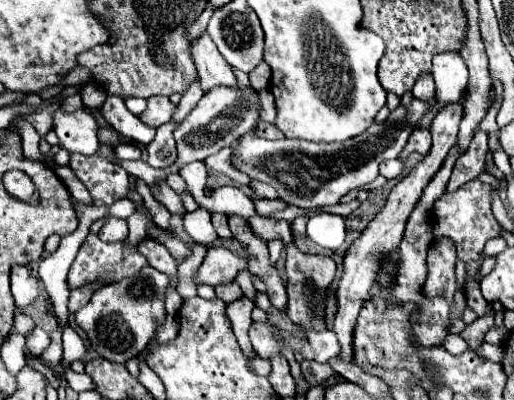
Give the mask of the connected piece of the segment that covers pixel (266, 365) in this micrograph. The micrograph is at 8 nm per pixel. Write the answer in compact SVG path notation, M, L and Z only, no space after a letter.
M257 355L251 359L250 365L251 369L261 376L267 376L271 371L269 359L264 359Z

